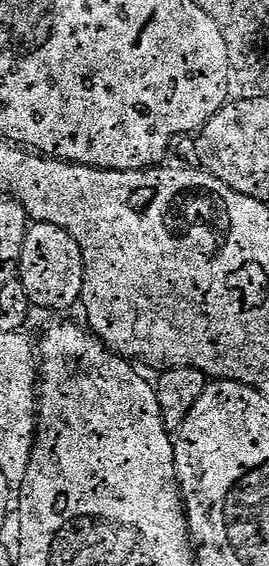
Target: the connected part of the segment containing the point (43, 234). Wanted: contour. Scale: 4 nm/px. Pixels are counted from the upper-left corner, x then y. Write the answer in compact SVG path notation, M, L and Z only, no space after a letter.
M43 221L27 228L17 280L21 281L35 310L51 309L54 313L62 313L73 305L77 306L82 299L85 270L80 243L76 243L76 239L68 235L68 231Z

